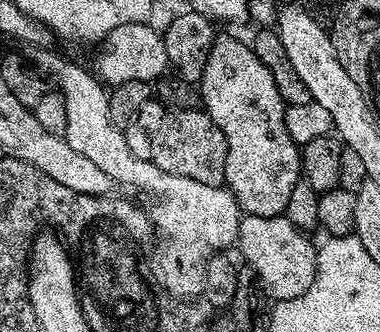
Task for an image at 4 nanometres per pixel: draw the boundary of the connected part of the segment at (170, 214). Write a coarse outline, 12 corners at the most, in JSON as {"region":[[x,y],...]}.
{"region":[[35,49],[65,97],[65,138],[112,184],[155,195],[155,279],[202,295],[207,263],[239,238],[226,186],[129,153],[90,70]]}

